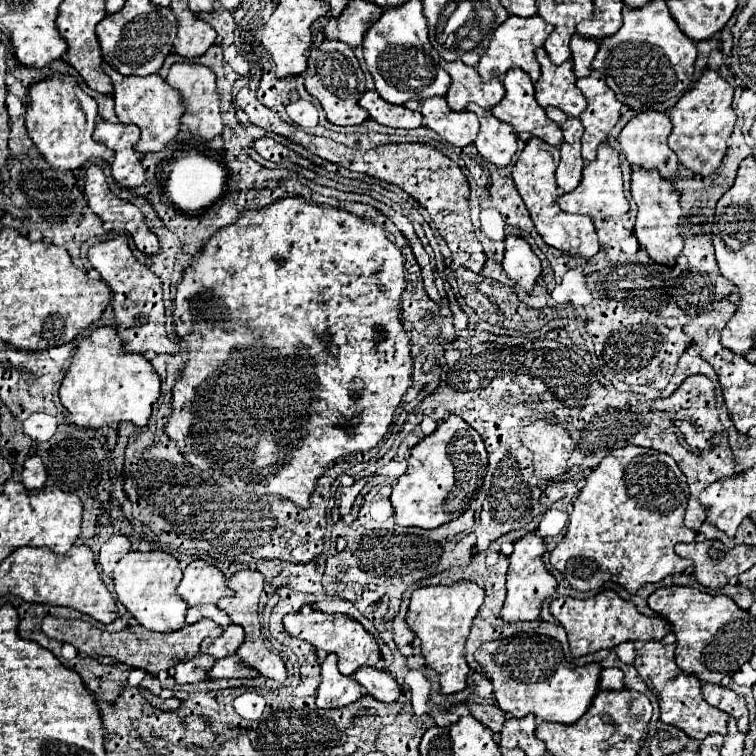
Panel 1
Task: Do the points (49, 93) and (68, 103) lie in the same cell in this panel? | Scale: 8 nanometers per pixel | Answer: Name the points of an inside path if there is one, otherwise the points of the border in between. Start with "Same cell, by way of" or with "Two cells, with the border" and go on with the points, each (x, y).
Same cell, by way of (61, 90), (65, 99)

